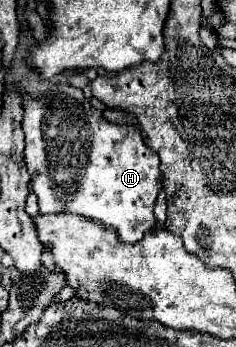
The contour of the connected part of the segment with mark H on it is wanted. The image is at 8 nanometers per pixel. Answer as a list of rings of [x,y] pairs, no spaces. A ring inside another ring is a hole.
[[[55,84],[49,98],[33,100],[23,96],[23,132],[25,132],[25,162],[31,174],[31,190],[39,200],[41,214],[61,214],[75,210],[93,222],[111,226],[119,242],[135,244],[151,230],[157,220],[153,214],[157,194],[163,188],[159,156],[145,146],[141,134],[131,124],[111,124],[103,112],[93,108],[83,90],[73,86]]]

